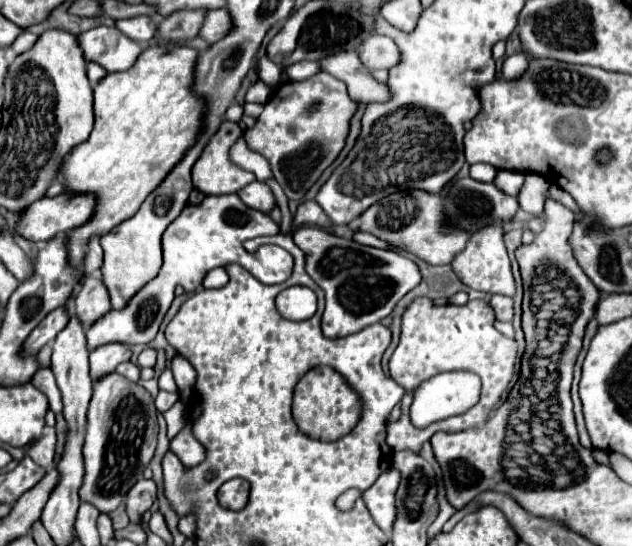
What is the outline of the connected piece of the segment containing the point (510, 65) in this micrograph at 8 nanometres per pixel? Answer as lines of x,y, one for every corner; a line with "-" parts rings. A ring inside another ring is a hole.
514,53
514,55
510,55
510,57
504,59
500,77
502,79
520,79
526,73
526,67
528,67
526,55
524,53

